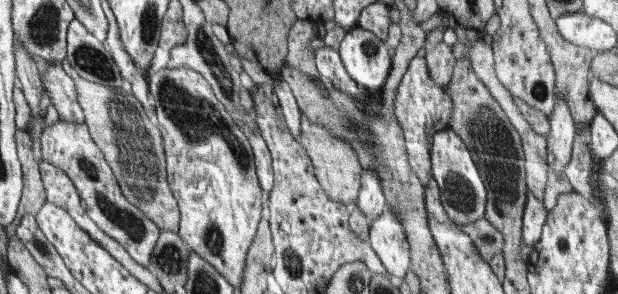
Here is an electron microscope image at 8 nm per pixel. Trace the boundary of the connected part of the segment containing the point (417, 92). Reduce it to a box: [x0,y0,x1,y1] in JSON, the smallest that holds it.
[395,56,453,185]

